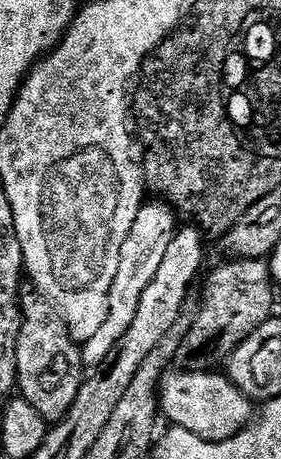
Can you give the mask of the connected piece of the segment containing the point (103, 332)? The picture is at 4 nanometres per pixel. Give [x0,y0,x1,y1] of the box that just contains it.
[88,201,177,347]

